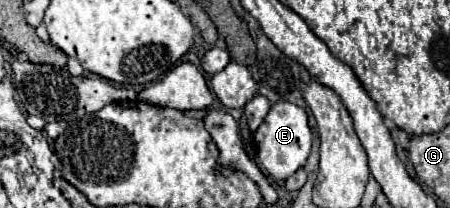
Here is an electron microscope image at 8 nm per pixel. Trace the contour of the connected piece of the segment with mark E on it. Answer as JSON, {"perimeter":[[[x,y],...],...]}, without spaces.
{"perimeter":[[[287,101],[275,103],[267,113],[267,117],[263,119],[263,125],[255,131],[257,157],[261,169],[265,169],[275,179],[287,179],[289,175],[293,175],[297,169],[305,165],[311,151],[311,139],[313,135],[307,125],[307,113]]]}

